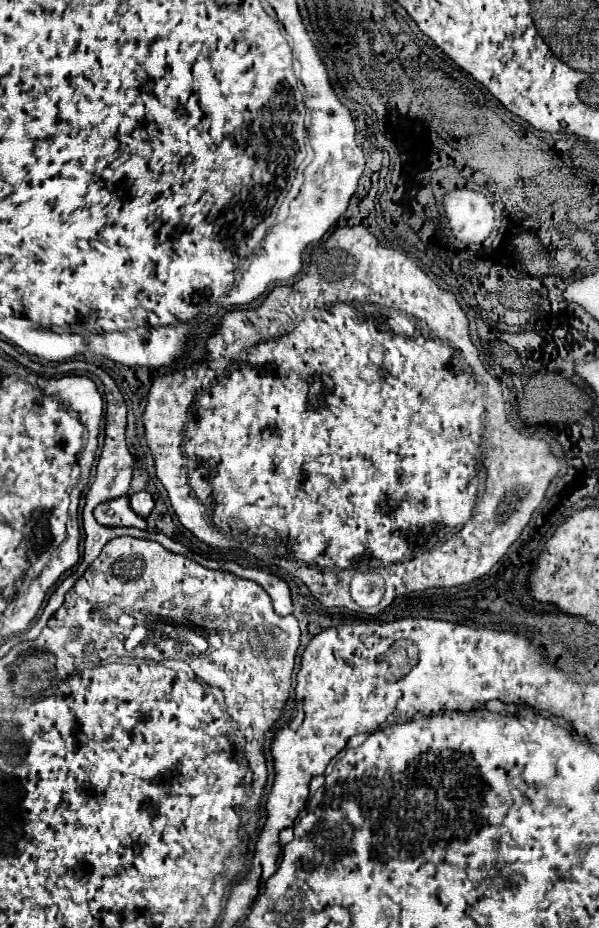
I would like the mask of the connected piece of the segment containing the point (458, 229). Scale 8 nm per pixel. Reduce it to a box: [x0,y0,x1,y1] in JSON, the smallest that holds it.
[444,189,494,245]

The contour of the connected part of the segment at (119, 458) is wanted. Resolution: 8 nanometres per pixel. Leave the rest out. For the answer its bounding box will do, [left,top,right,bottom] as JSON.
[82,363,134,503]

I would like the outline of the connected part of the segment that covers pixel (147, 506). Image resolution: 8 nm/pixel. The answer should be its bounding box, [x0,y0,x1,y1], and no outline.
[130,491,154,517]

